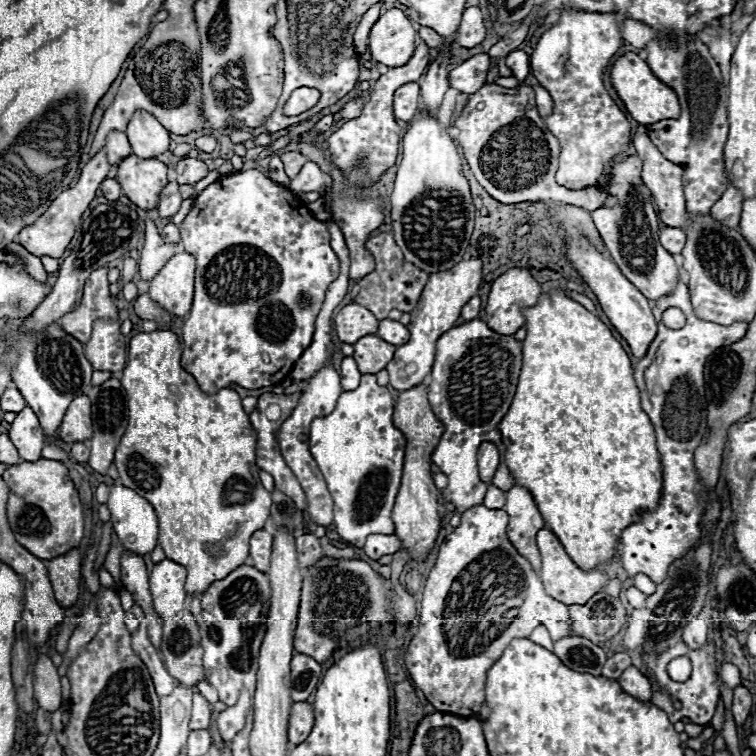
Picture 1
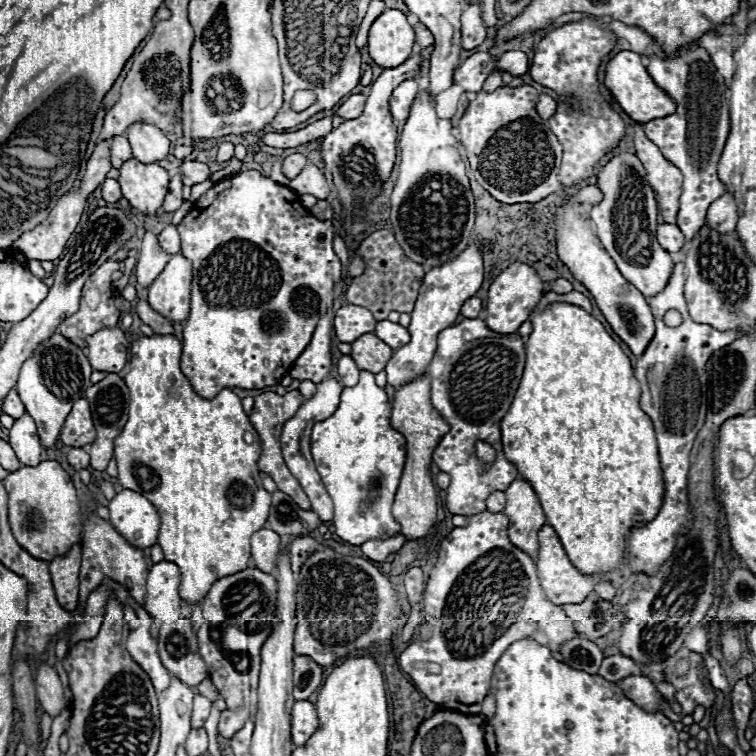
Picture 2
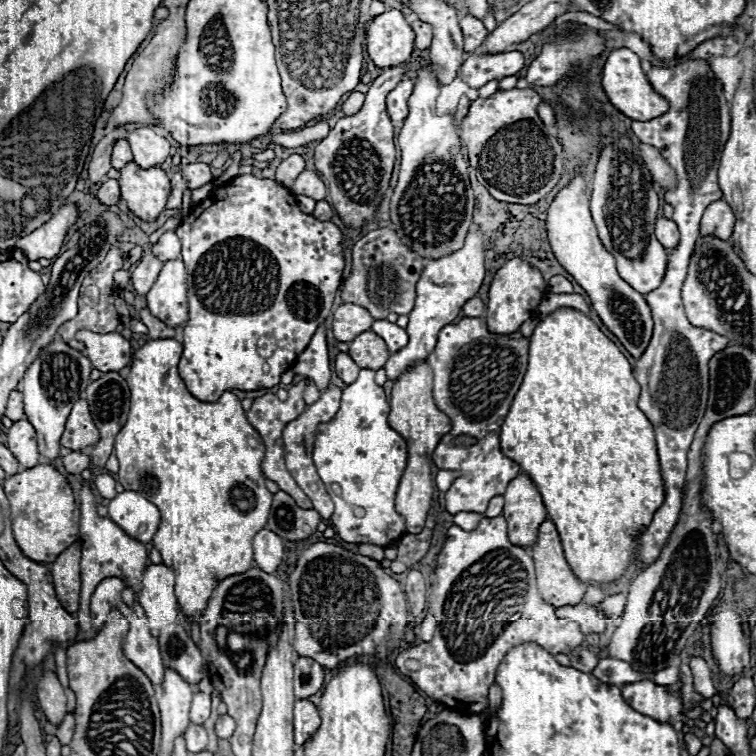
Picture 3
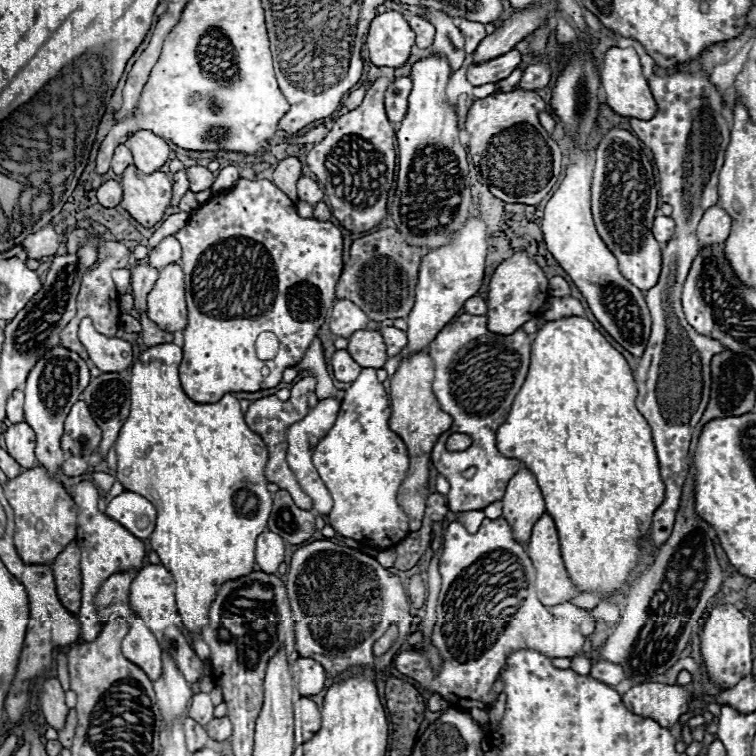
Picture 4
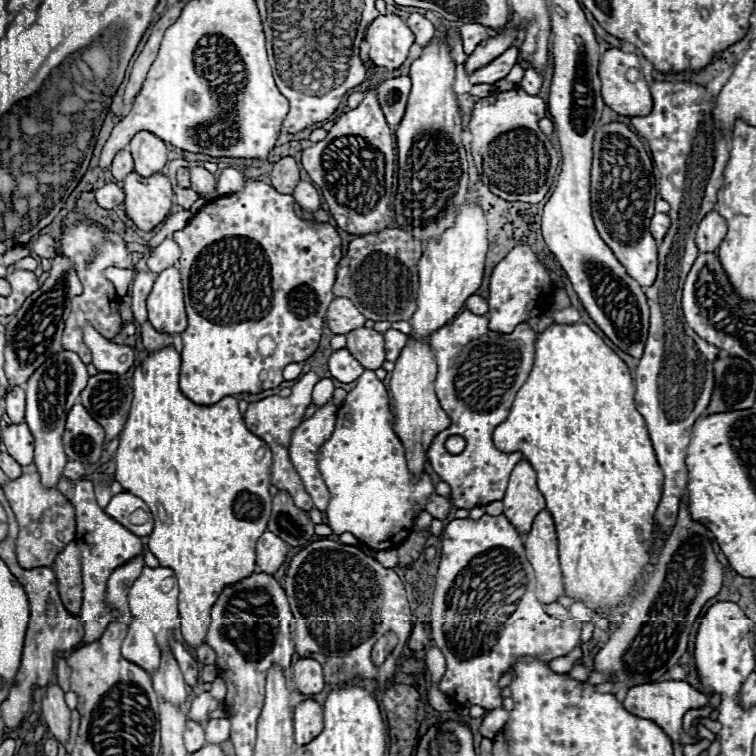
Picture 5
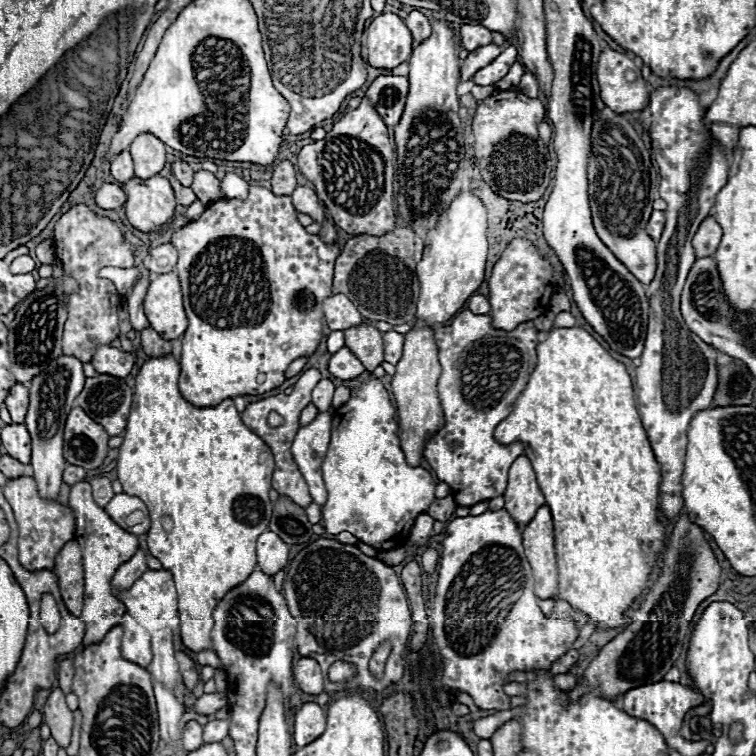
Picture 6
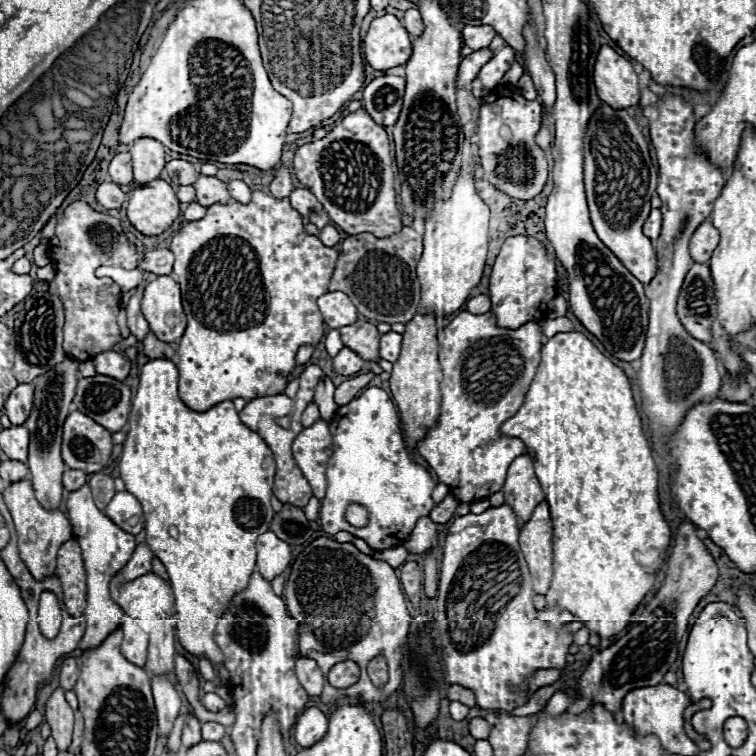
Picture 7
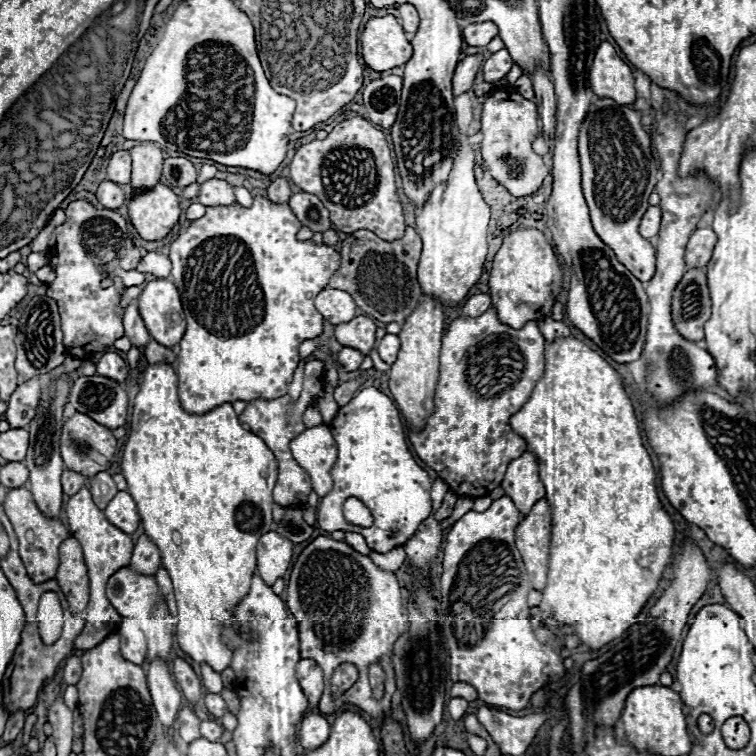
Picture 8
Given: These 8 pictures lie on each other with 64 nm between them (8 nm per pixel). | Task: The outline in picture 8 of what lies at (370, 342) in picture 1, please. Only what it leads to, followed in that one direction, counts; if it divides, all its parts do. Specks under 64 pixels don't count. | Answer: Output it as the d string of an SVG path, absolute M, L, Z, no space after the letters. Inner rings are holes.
M356 316L350 322L338 324L334 336L342 346L358 348L362 354L368 354L376 342L376 324L368 316Z

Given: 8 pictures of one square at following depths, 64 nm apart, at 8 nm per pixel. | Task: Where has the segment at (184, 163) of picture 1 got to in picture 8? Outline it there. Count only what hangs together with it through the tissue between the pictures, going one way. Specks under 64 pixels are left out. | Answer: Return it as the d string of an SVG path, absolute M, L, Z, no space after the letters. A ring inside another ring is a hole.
M212 178L204 184L200 184L198 202L204 206L230 206L236 202L234 188L226 180Z

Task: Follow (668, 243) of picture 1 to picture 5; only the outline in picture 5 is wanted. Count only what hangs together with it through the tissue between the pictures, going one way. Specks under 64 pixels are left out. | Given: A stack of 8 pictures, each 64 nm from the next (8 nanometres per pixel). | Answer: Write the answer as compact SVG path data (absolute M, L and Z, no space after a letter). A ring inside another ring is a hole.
M656 212L656 214L652 216L652 220L650 220L650 234L654 236L654 240L656 240L658 244L662 242L664 234L668 232L668 226L670 226L670 218L668 218L666 214Z

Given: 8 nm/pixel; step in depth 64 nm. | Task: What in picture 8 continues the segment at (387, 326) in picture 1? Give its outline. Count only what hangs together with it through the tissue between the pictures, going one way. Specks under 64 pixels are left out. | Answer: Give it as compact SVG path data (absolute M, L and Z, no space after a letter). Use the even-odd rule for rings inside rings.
M386 334L380 342L378 342L378 354L380 358L386 362L386 364L392 364L398 356L398 350L400 350L400 340L396 334Z

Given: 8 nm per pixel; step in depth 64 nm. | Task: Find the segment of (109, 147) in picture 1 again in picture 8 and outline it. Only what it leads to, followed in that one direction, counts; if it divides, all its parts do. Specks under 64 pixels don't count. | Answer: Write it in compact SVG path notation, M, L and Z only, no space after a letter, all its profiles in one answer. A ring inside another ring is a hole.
M126 150L114 152L108 164L108 180L114 180L116 184L128 184L130 182L130 154Z

